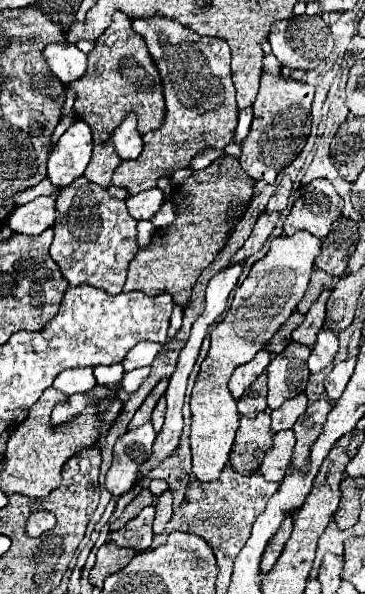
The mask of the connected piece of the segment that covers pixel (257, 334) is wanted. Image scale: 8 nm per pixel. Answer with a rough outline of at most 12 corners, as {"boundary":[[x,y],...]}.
{"boundary":[[278,236],[212,330],[196,378],[192,472],[220,478],[228,390],[302,300],[322,240]]}

